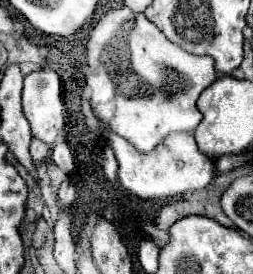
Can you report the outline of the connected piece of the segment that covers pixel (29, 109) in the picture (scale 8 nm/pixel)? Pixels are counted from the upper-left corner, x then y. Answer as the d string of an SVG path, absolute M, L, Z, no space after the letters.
M50 68L26 75L22 91L22 111L30 123L32 137L44 141L48 147L56 141L56 135L66 123L66 111L62 97L61 80Z

